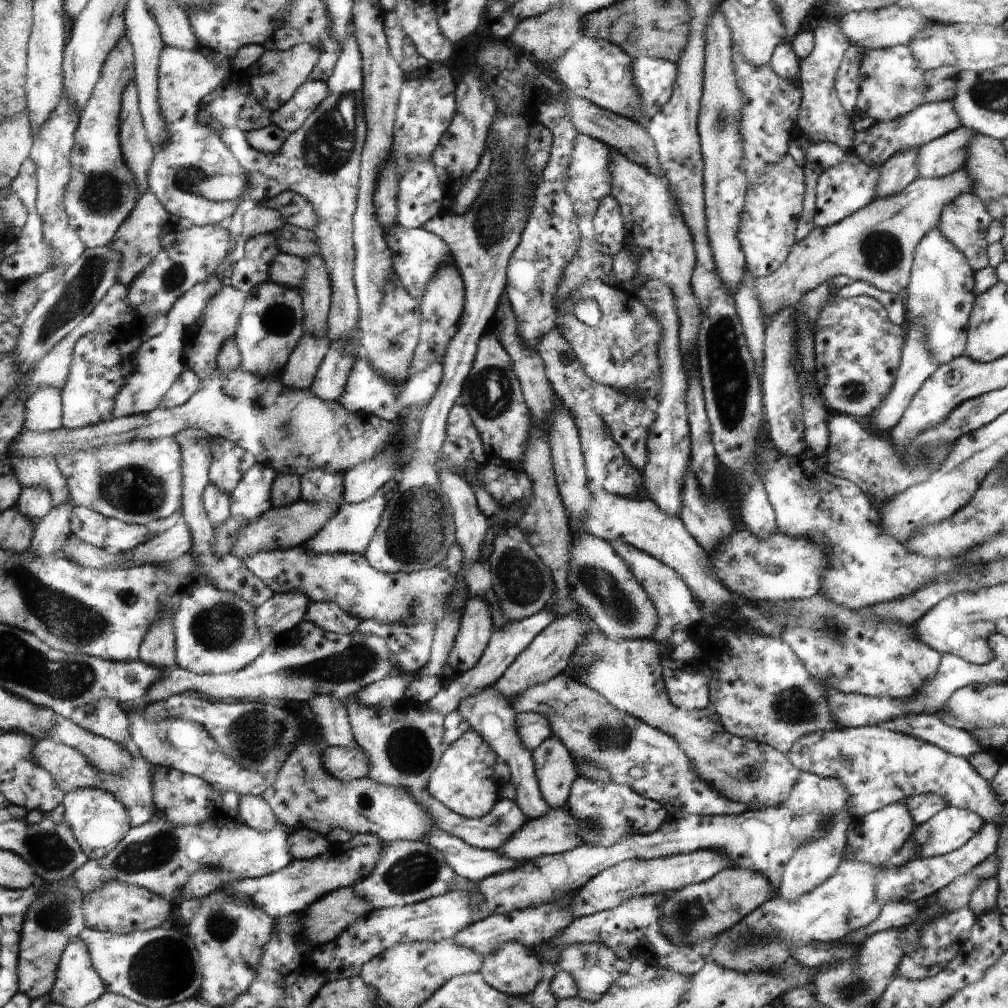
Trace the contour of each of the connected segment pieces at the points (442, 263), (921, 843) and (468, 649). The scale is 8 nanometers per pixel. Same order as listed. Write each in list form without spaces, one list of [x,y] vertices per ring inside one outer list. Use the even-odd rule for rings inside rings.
[[[394,226],[388,236],[385,236],[388,246],[391,248],[392,259],[395,262],[396,274],[399,275],[403,286],[420,301],[428,292],[428,286],[439,277],[439,274],[447,266],[455,264],[455,254],[439,235],[427,231],[425,228],[410,228]]]
[[[946,806],[922,824],[915,826],[916,858],[944,856],[962,848],[984,826],[984,819],[971,810]]]
[[[476,596],[464,602],[459,631],[447,658],[447,665],[455,677],[479,664],[494,632],[494,619],[488,603]]]

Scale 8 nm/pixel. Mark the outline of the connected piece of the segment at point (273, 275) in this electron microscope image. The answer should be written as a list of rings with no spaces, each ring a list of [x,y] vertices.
[[[280,252],[271,264],[269,280],[282,286],[300,289],[306,272],[305,260]]]

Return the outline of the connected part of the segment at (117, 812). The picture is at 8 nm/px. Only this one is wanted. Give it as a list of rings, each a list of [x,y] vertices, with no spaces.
[[[100,788],[78,790],[78,792],[68,794],[64,804],[68,810],[66,810],[66,816],[62,817],[70,822],[72,830],[76,832],[76,838],[80,838],[80,844],[84,846],[84,850],[88,850],[90,858],[108,856],[112,850],[118,848],[118,844],[132,830],[132,820],[130,820],[128,808],[108,790],[100,790]]]

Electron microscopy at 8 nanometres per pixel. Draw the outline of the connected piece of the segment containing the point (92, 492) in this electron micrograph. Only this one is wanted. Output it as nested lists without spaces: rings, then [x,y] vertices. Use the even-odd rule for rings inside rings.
[[[176,438],[136,440],[120,446],[102,446],[58,456],[72,490],[75,506],[88,506],[124,522],[152,524],[180,510],[182,494],[182,448]]]

